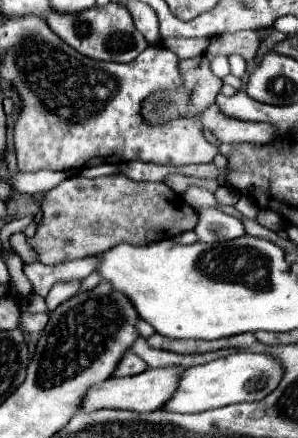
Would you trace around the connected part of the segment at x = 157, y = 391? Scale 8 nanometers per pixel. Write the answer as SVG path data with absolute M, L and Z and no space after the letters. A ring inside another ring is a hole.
M161 367L161 369L147 369L133 377L111 377L105 383L99 383L91 387L87 393L81 409L83 411L95 411L95 409L129 409L129 411L157 411L161 409L177 391L179 379L183 375L185 367Z

